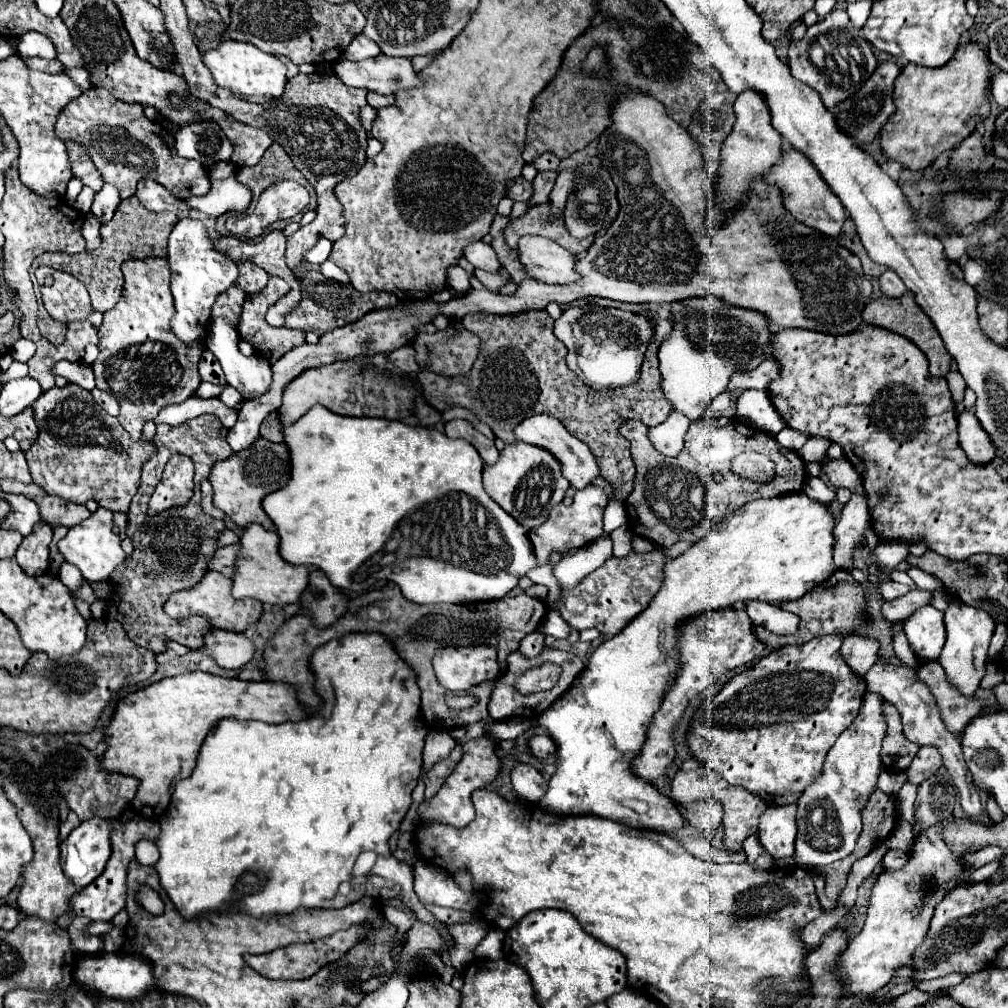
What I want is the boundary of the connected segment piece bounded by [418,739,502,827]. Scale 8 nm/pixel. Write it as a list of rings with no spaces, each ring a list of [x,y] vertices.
[[[470,739],[468,743],[464,743],[462,745],[462,759],[456,765],[456,769],[446,777],[442,789],[432,799],[420,803],[420,807],[418,807],[420,819],[422,821],[438,819],[438,821],[444,821],[454,827],[464,827],[466,823],[470,823],[474,819],[474,809],[472,809],[472,799],[470,799],[472,791],[484,789],[486,785],[490,785],[502,769],[502,763],[496,757],[494,747],[496,747],[496,743],[490,739]]]

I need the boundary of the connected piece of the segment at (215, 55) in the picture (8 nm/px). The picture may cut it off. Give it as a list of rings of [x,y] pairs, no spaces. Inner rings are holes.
[[[224,41],[220,47],[206,51],[202,55],[204,65],[212,71],[214,81],[220,87],[230,89],[234,95],[248,99],[252,103],[266,103],[270,99],[276,99],[284,93],[284,85],[286,85],[286,67],[284,63],[274,57],[268,55],[264,51],[260,51],[258,47],[250,45],[250,43],[242,43],[242,41]]]

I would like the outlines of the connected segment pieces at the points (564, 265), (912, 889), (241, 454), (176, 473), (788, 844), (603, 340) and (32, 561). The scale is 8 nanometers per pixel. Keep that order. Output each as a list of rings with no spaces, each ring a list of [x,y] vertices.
[[[532,235],[522,237],[518,241],[518,259],[524,265],[526,275],[532,279],[538,279],[544,283],[562,283],[562,285],[574,283],[578,279],[578,273],[574,271],[574,263],[576,263],[574,255],[546,237],[532,237]]]
[[[934,825],[918,835],[910,853],[910,861],[904,869],[884,869],[876,877],[868,919],[862,931],[850,939],[846,953],[842,953],[842,961],[838,961],[838,975],[846,985],[844,997],[874,995],[894,977],[898,967],[912,963],[912,953],[926,937],[936,903],[940,903],[944,895],[956,887],[954,875],[962,869],[962,859],[948,849],[942,839],[942,829]]]
[[[258,437],[250,449],[232,453],[228,459],[218,461],[210,471],[210,483],[214,489],[214,505],[222,509],[238,527],[248,527],[250,523],[258,523],[264,529],[274,529],[274,523],[266,517],[262,509],[262,499],[282,489],[290,479],[290,457],[284,443],[270,443]]]
[[[172,455],[164,467],[164,475],[148,501],[148,517],[154,517],[166,509],[186,505],[192,497],[194,465],[186,455]]]
[[[796,805],[768,807],[758,823],[758,841],[774,857],[786,859],[794,855],[796,837]]]
[[[586,305],[586,307],[566,309],[560,315],[560,319],[556,319],[556,323],[554,323],[554,335],[568,349],[568,353],[566,353],[568,369],[572,369],[592,389],[614,389],[614,387],[626,387],[626,385],[638,381],[646,347],[650,345],[650,337],[654,337],[654,325],[648,321],[648,317],[638,315],[638,313],[620,311],[620,309],[612,309],[612,307]]]
[[[38,521],[38,525],[34,525],[34,533],[22,539],[22,545],[18,547],[14,557],[28,575],[42,575],[48,571],[50,541],[52,541],[52,527],[46,525],[44,521]]]

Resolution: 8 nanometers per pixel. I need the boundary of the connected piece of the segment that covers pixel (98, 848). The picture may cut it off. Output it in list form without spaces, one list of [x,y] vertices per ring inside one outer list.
[[[88,819],[82,821],[62,843],[60,843],[60,865],[64,875],[76,885],[76,887],[86,887],[90,885],[106,867],[108,859],[110,859],[110,819]]]

